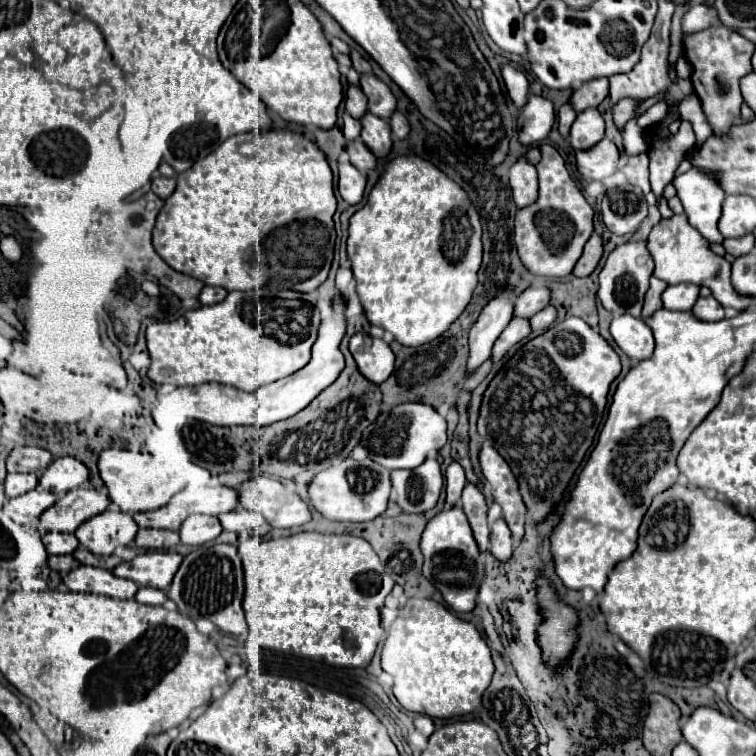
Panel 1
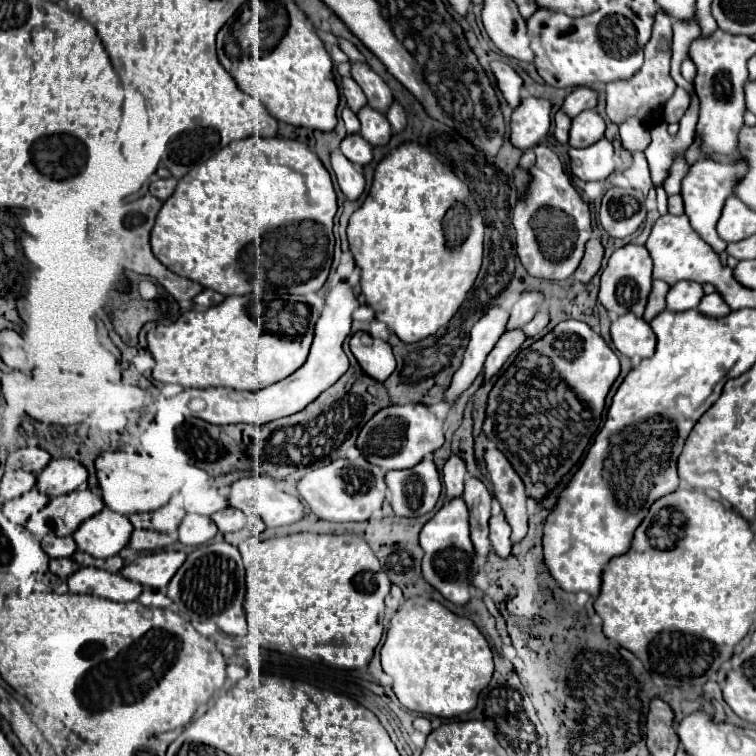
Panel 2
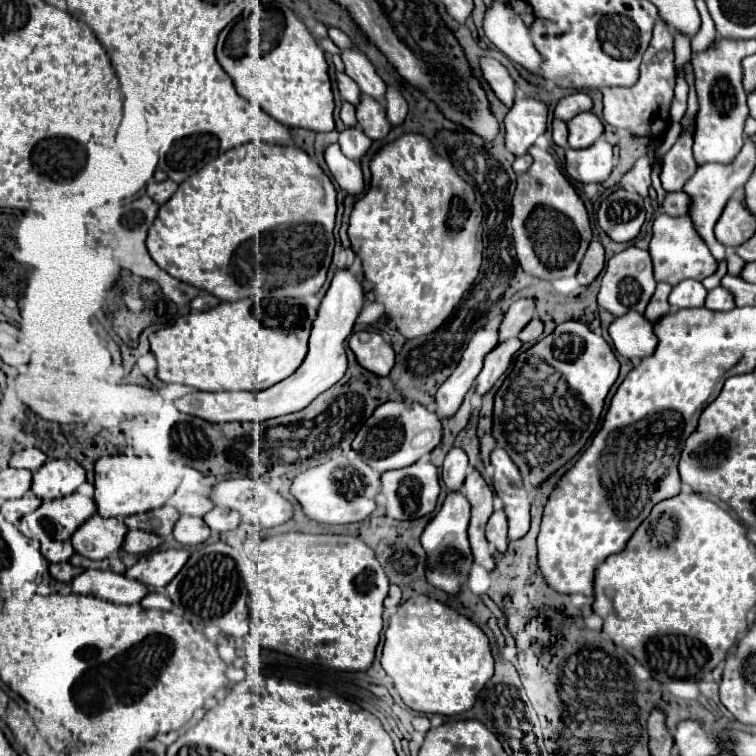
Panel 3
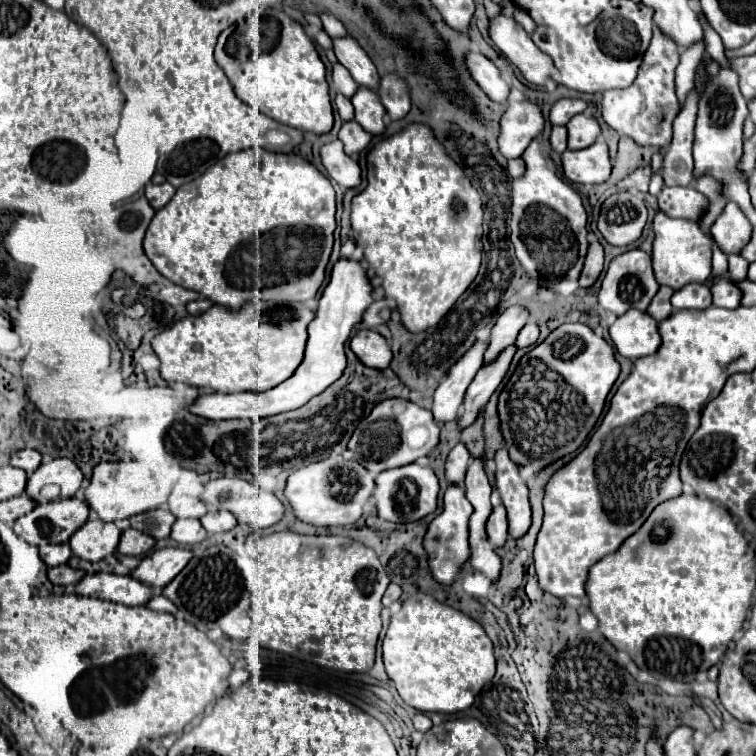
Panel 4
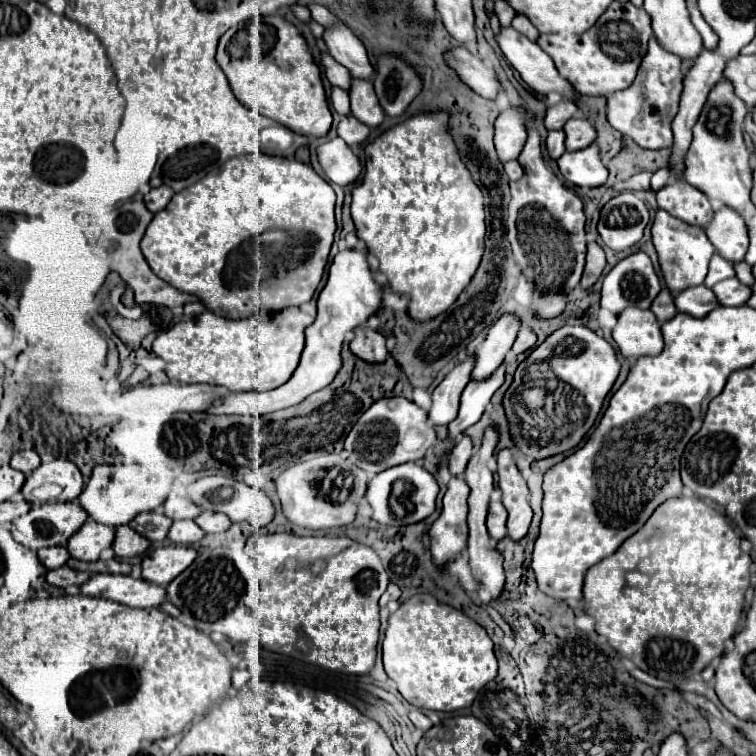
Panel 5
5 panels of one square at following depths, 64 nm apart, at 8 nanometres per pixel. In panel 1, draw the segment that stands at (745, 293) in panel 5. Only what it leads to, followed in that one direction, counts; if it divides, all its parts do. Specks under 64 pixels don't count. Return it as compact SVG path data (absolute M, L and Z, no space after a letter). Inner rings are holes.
M708 296L708 298L698 298L698 302L692 308L692 314L704 322L718 322L724 318L724 308L722 304L718 304L718 300Z

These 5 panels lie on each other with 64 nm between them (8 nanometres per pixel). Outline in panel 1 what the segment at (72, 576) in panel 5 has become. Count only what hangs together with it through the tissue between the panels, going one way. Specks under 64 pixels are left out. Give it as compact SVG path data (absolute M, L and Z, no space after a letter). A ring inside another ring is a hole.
M70 554L70 556L48 556L48 566L56 572L60 572L62 576L66 576L70 570L78 568L80 562Z

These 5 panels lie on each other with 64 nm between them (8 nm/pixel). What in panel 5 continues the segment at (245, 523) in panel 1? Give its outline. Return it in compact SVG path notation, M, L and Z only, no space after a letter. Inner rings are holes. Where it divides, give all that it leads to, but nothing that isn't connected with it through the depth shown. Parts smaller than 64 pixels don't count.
M202 512L198 518L196 518L196 524L206 532L206 534L214 534L214 532L224 532L232 526L230 518L226 514L220 514L220 512Z

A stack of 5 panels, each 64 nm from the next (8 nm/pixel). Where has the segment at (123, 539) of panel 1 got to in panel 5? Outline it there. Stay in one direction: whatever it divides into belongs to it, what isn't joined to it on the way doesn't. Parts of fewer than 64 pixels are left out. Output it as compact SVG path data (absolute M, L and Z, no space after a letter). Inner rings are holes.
M94 520L84 522L84 526L68 540L68 552L76 560L94 562L98 560L100 552L110 548L114 542L116 528L98 524Z

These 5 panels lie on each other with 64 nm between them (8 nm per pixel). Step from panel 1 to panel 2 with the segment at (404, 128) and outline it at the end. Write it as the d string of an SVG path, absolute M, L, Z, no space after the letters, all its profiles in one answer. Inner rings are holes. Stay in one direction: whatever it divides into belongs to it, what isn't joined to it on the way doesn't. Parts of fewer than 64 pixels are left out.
M394 102L390 106L390 110L386 112L386 118L388 118L394 134L400 134L406 128L406 114L398 102Z

